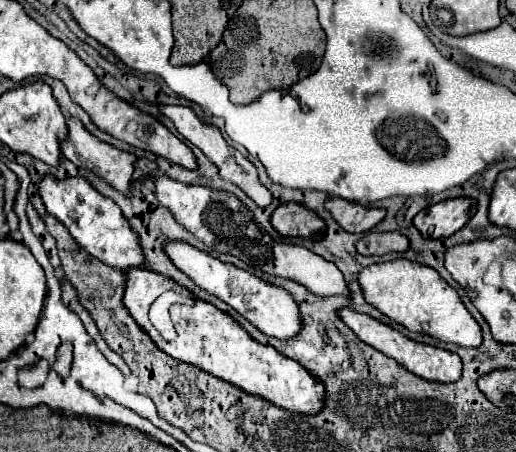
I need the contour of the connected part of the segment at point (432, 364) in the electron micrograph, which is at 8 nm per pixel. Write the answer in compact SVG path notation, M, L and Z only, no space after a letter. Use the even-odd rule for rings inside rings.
M343 307L339 311L343 323L353 329L353 333L367 345L375 347L377 351L393 357L397 363L401 363L405 369L409 369L411 373L423 377L423 379L429 379L429 381L439 381L439 383L451 383L451 381L457 381L461 377L461 359L453 353L453 351L445 351L445 349L439 349L439 347L433 347L433 345L425 345L425 343L419 343L419 341L413 341L409 337L405 337L403 333L399 333L397 329L391 329L389 325L365 315L365 313L357 313L349 307Z

